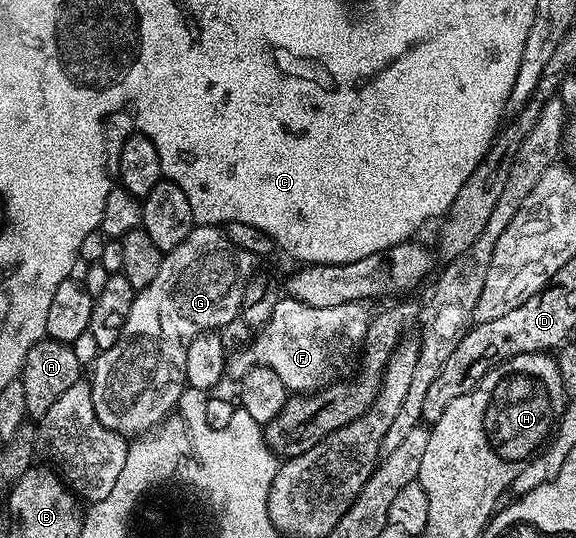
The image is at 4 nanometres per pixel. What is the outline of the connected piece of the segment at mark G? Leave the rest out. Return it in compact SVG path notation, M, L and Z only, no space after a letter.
M196 225L177 249L163 255L157 277L146 287L136 290L133 309L129 309L129 321L125 321L125 329L121 329L117 345L100 351L90 368L93 409L97 421L101 421L105 429L124 437L142 437L156 430L178 407L181 393L188 386L185 357L189 353L189 345L193 345L201 333L219 331L240 318L246 285L257 271L255 263L256 256L233 245L229 236L215 225Z

